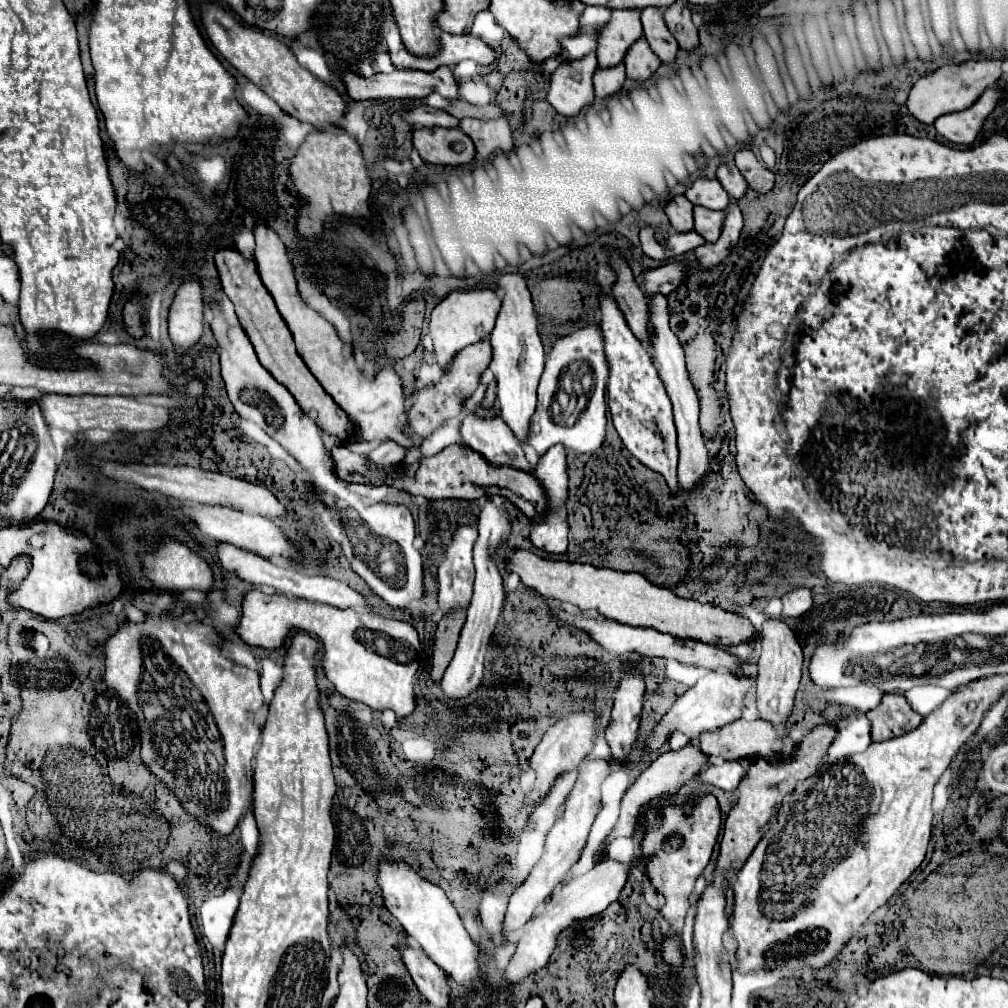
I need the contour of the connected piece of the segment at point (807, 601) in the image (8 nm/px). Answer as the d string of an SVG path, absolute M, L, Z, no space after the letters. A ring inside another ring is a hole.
M796 587L794 591L782 597L782 603L784 603L782 609L784 617L800 617L812 607L812 591L808 587Z

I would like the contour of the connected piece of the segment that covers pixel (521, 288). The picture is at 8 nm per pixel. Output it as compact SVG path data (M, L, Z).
M502 273L498 279L498 287L504 291L502 309L496 319L496 327L492 329L492 363L490 371L498 379L498 407L506 425L512 429L514 437L520 445L526 445L530 417L536 409L536 389L544 369L544 347L538 335L538 317L534 313L532 295L526 287L526 279L522 273Z

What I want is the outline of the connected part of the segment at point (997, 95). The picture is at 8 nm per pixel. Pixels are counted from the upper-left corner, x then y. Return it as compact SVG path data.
M992 87L982 93L982 97L968 109L946 113L934 121L936 131L952 143L970 145L980 133L986 117L996 109L996 105L1004 99L1002 87Z

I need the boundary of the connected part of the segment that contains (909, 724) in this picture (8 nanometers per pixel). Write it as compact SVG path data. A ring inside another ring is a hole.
M886 693L880 705L870 709L866 717L872 723L874 741L886 741L886 739L910 733L922 721L922 715L912 711L906 697L894 695L894 693Z

